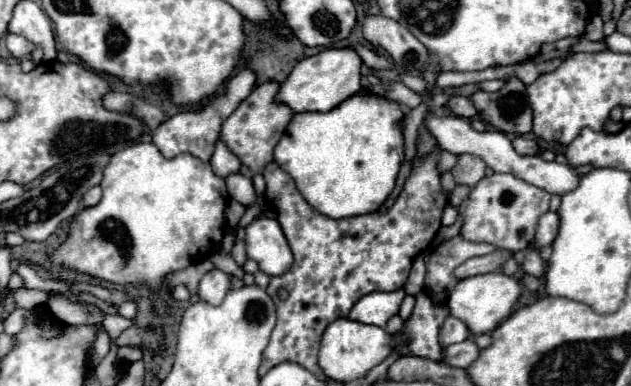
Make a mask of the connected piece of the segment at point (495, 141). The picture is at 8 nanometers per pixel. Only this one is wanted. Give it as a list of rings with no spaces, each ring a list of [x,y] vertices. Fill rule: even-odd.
[[[428,114],[424,120],[426,128],[432,132],[432,136],[438,140],[438,146],[446,152],[452,152],[456,156],[460,154],[476,154],[482,158],[494,172],[510,172],[518,178],[526,180],[528,184],[534,184],[538,188],[544,188],[550,194],[566,194],[578,186],[578,174],[570,166],[558,164],[558,162],[546,162],[540,156],[522,156],[514,150],[510,138],[498,130],[486,130],[476,132],[466,118],[452,116],[452,114]]]

